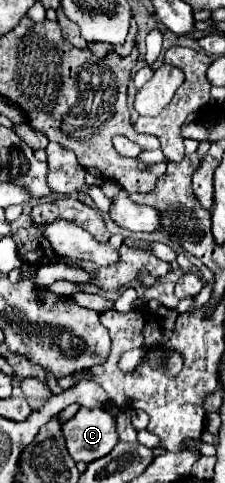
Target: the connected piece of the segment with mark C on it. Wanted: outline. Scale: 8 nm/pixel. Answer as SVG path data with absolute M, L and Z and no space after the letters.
M79 408L79 412L63 424L67 450L75 462L89 464L105 456L117 444L113 414L103 408Z

